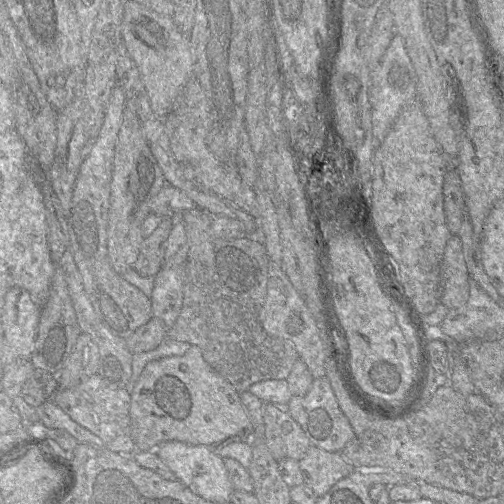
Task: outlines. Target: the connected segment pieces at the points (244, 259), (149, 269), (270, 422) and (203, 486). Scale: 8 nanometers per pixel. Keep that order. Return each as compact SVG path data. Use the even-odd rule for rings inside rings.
M198 207L183 212L181 214L181 220L185 225L189 241L188 257L184 264L183 304L175 324L168 330L167 339L186 342L192 346L199 347L204 360L225 380L227 380L238 393L249 391L251 385L260 381L286 379L295 362L299 359L298 353L291 342L270 336L264 330L260 321L260 311L267 296L268 266L270 262L266 248L263 244L249 238L230 241L217 238L212 231L212 216Z
M169 217L161 218L163 219L159 226L145 238L133 267L143 277L155 278L164 265L166 245L175 220Z
M264 403L263 418L265 443L273 458L301 460L311 444L300 425L273 403Z
M179 441L161 443L155 450L161 460L194 494L212 502L230 502L234 487L229 479L224 460L205 446L195 446Z

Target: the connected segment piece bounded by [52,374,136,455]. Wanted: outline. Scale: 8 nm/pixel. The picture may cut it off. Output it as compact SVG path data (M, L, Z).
M94 374L75 387L58 387L52 400L75 422L100 437L106 448L123 455L136 452L130 418L131 394L126 388L111 388L99 374Z

